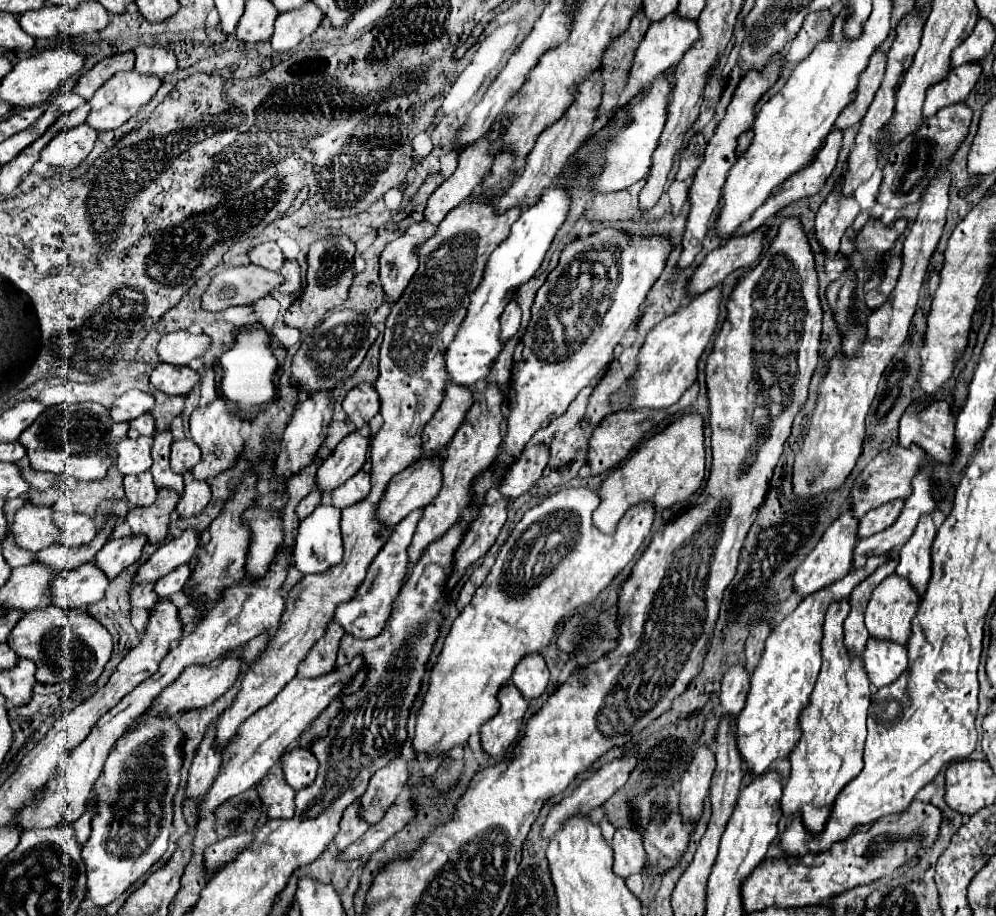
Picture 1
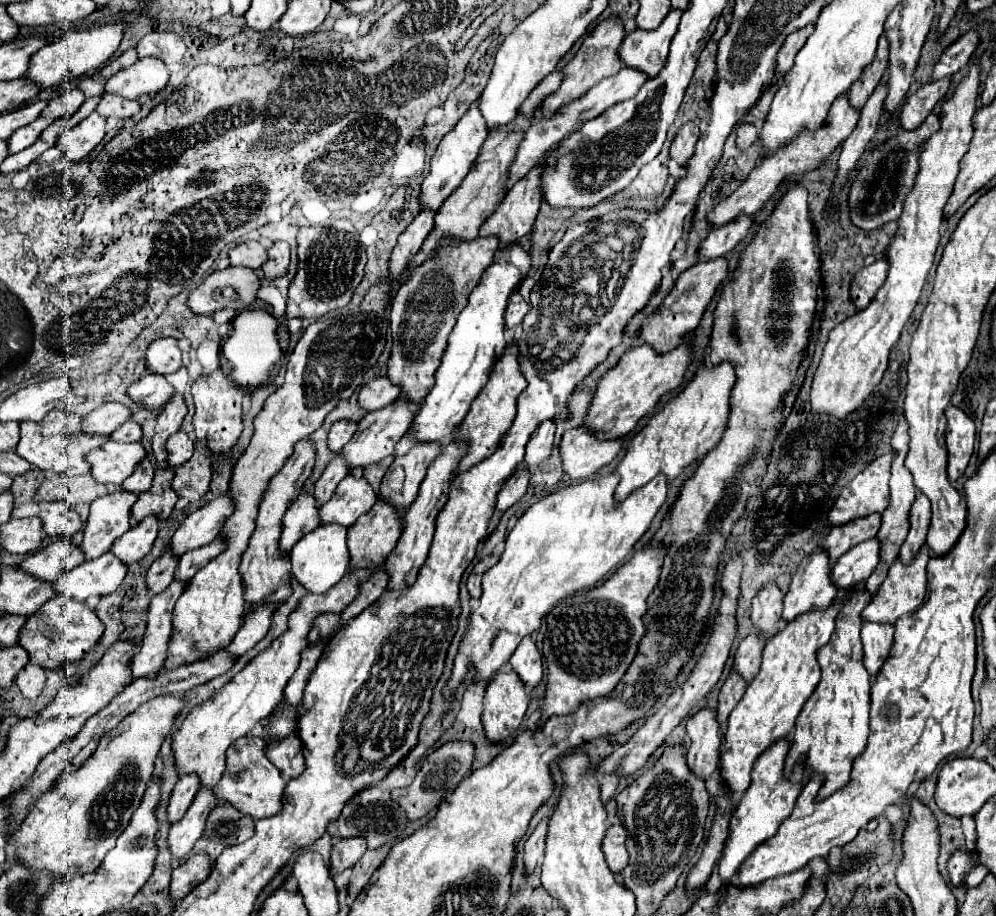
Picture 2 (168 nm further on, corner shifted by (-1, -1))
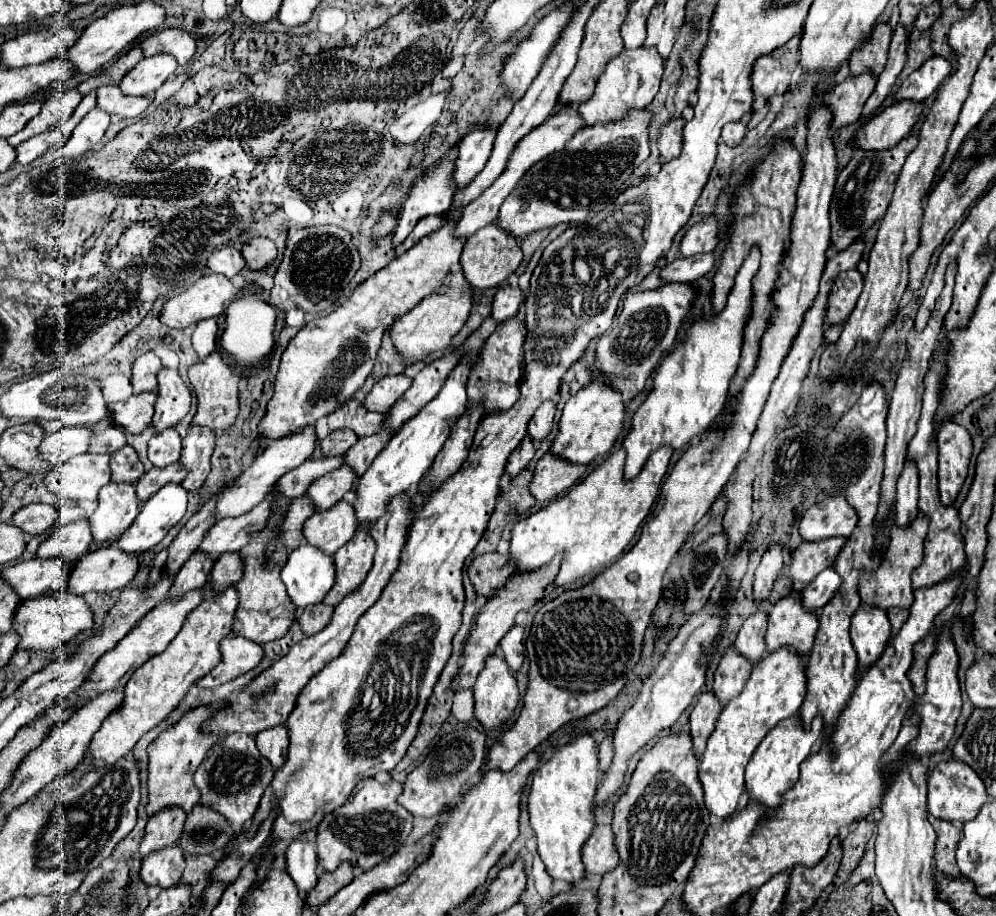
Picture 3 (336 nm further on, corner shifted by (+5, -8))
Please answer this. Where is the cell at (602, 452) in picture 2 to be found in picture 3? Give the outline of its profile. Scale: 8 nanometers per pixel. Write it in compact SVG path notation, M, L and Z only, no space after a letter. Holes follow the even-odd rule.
M546 453L536 465L530 491L538 503L546 503L556 499L572 485L576 485L584 473L586 473L586 465L570 463L558 455Z

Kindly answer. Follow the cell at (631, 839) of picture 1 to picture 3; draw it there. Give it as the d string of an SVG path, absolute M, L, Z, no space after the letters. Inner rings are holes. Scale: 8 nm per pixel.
M596 825L596 831L592 831L592 837L588 839L588 843L584 843L582 859L586 865L586 879L583 885L598 898L603 876L618 865L618 851L610 825Z

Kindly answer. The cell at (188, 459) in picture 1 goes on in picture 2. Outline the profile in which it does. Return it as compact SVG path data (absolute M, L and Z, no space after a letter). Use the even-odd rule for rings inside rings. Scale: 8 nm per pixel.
M178 430L168 438L166 452L168 452L168 466L176 468L190 460L190 456L194 454L194 442L188 438L186 432Z

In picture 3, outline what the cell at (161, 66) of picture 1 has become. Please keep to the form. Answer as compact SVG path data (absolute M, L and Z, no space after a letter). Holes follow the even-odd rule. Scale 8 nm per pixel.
M162 29L156 33L150 33L142 43L140 49L144 53L144 57L152 57L158 53L168 53L172 55L180 67L188 65L194 49L196 49L196 41L192 35L188 35L182 29Z

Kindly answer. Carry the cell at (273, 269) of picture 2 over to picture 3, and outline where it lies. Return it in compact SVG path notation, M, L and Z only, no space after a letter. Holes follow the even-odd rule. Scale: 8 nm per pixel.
M256 237L256 239L250 239L244 249L242 249L242 255L246 259L246 265L254 271L260 271L268 265L272 265L276 261L276 245L270 241L270 239L262 239L262 237Z

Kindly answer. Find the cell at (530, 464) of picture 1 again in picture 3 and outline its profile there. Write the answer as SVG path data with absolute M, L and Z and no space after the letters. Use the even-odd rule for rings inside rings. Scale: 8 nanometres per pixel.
M548 401L548 403L544 403L544 405L538 407L536 415L528 423L528 435L532 437L534 443L540 443L552 431L554 413L556 413L556 407L554 407L552 401Z

